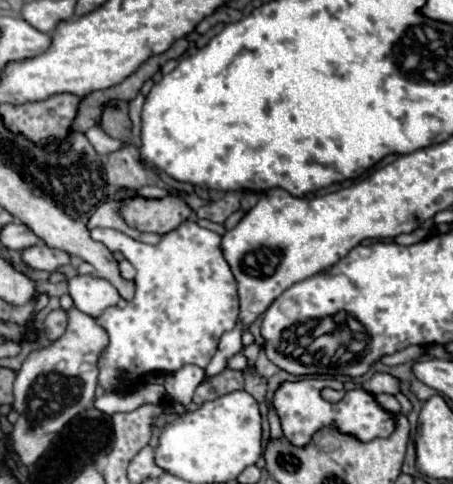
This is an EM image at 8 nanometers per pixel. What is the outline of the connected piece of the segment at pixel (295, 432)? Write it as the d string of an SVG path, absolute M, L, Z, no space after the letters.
M301 378L297 382L283 382L271 400L271 406L275 408L279 420L281 420L281 428L283 428L283 436L291 446L303 448L311 442L313 434L325 426L329 428L337 428L341 434L349 434L353 438L357 438L359 442L369 442L377 436L391 436L395 430L395 414L383 410L379 406L379 402L375 400L373 394L369 394L363 388L353 388L349 392L345 392L345 396L337 402L331 404L321 396L321 388L341 388L341 384L333 378L321 380L321 378Z

